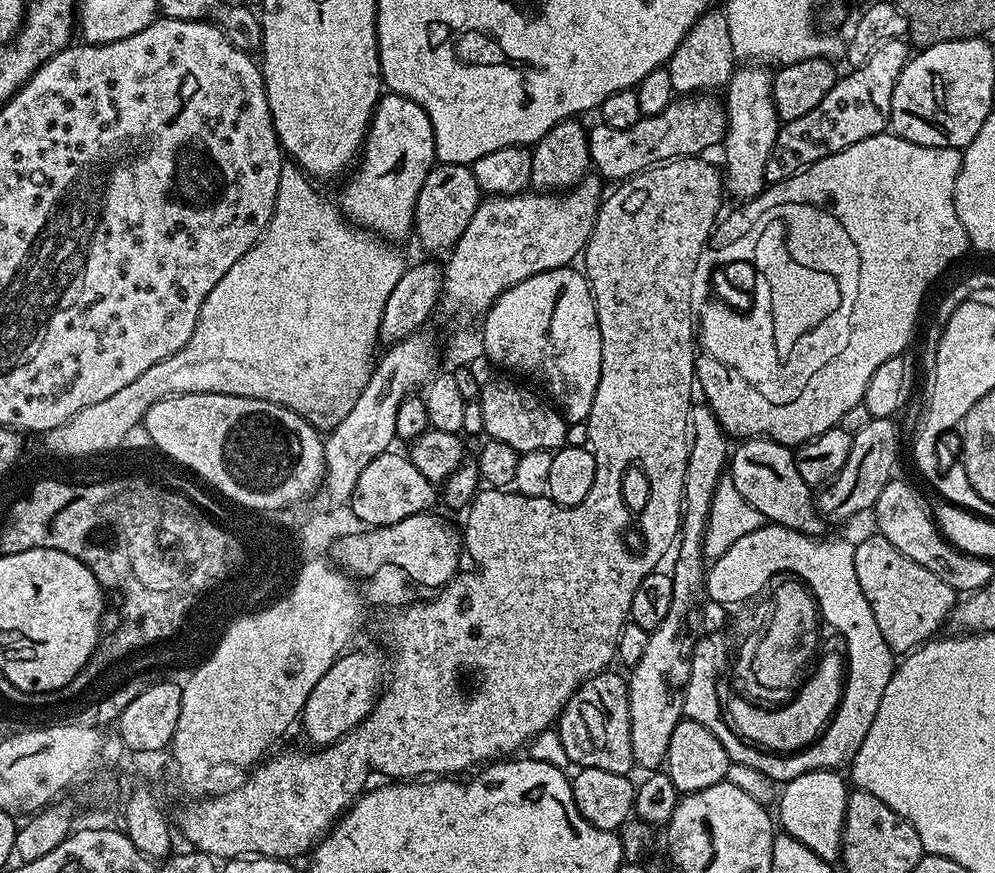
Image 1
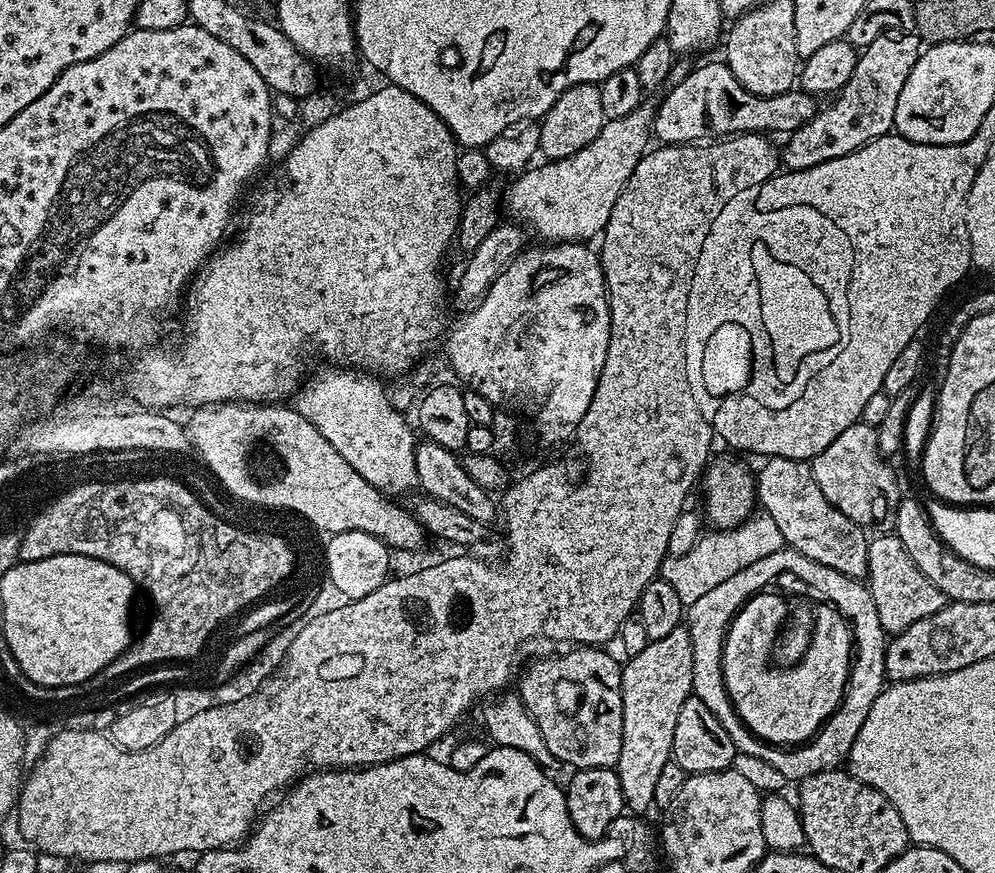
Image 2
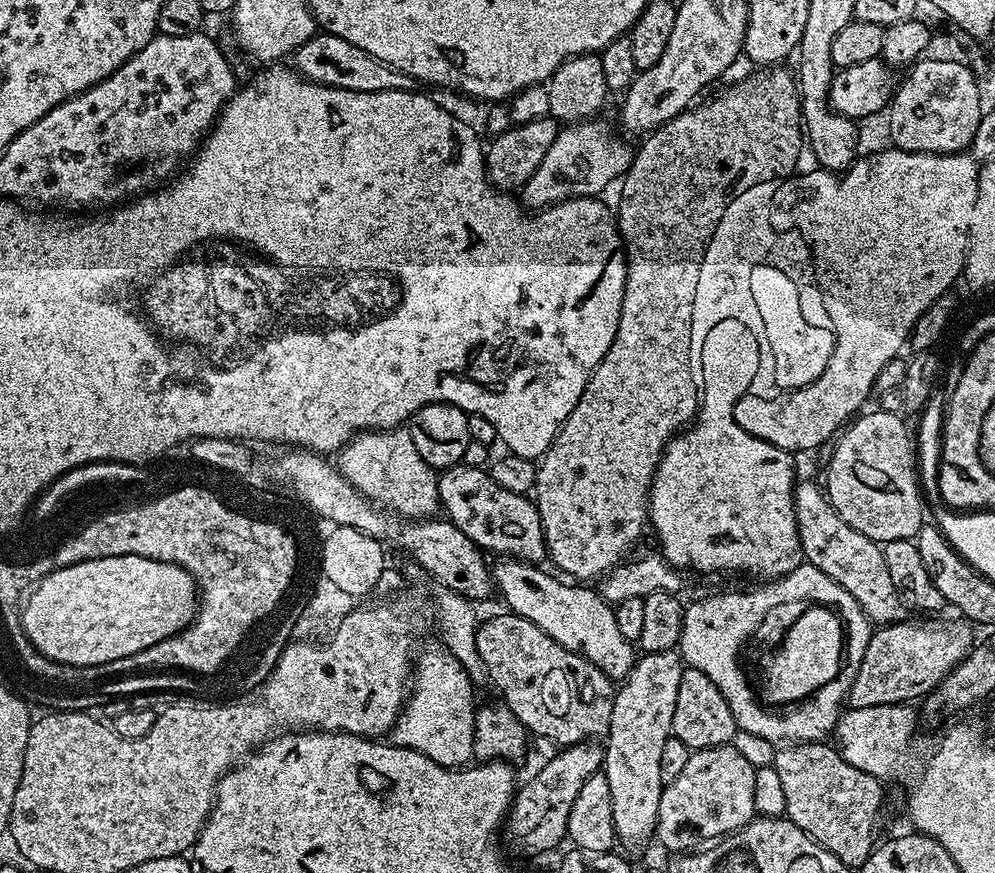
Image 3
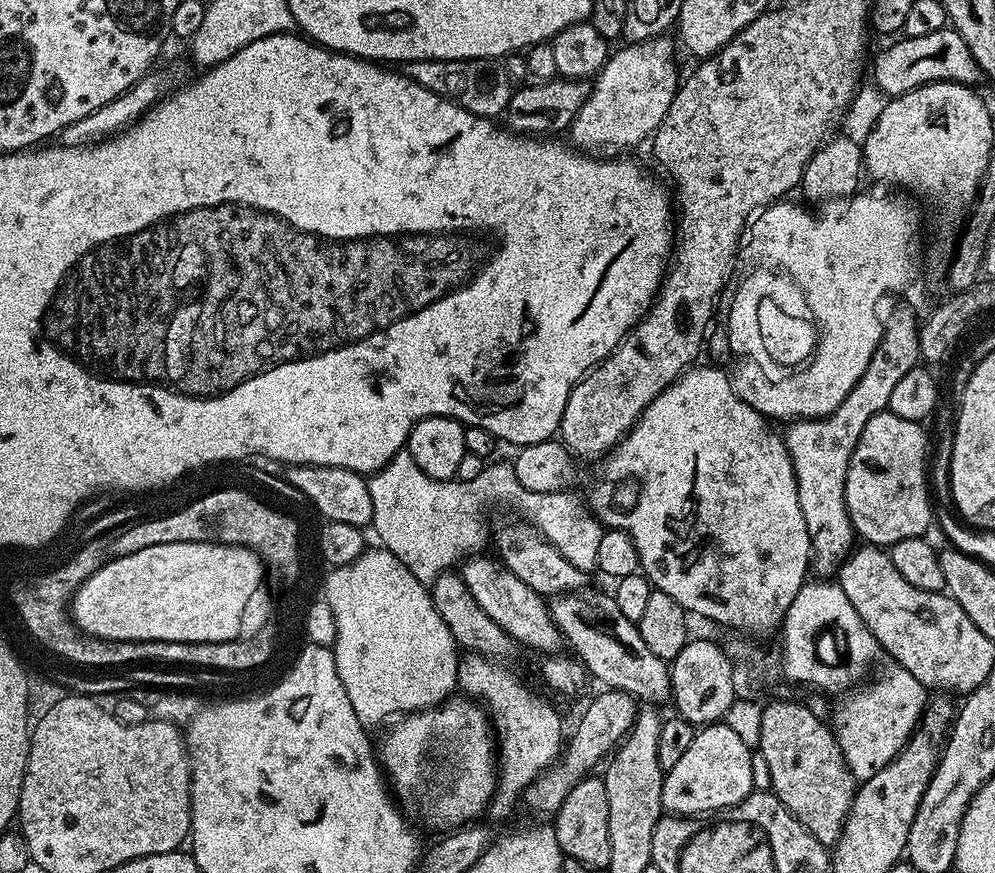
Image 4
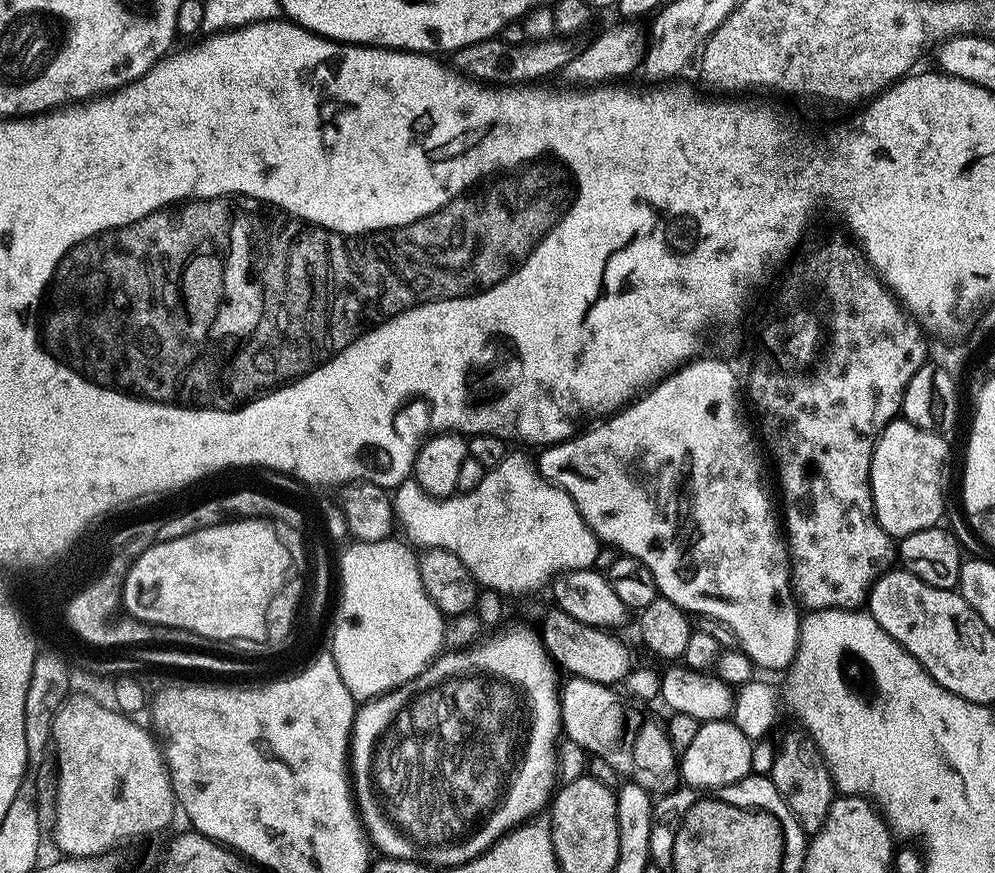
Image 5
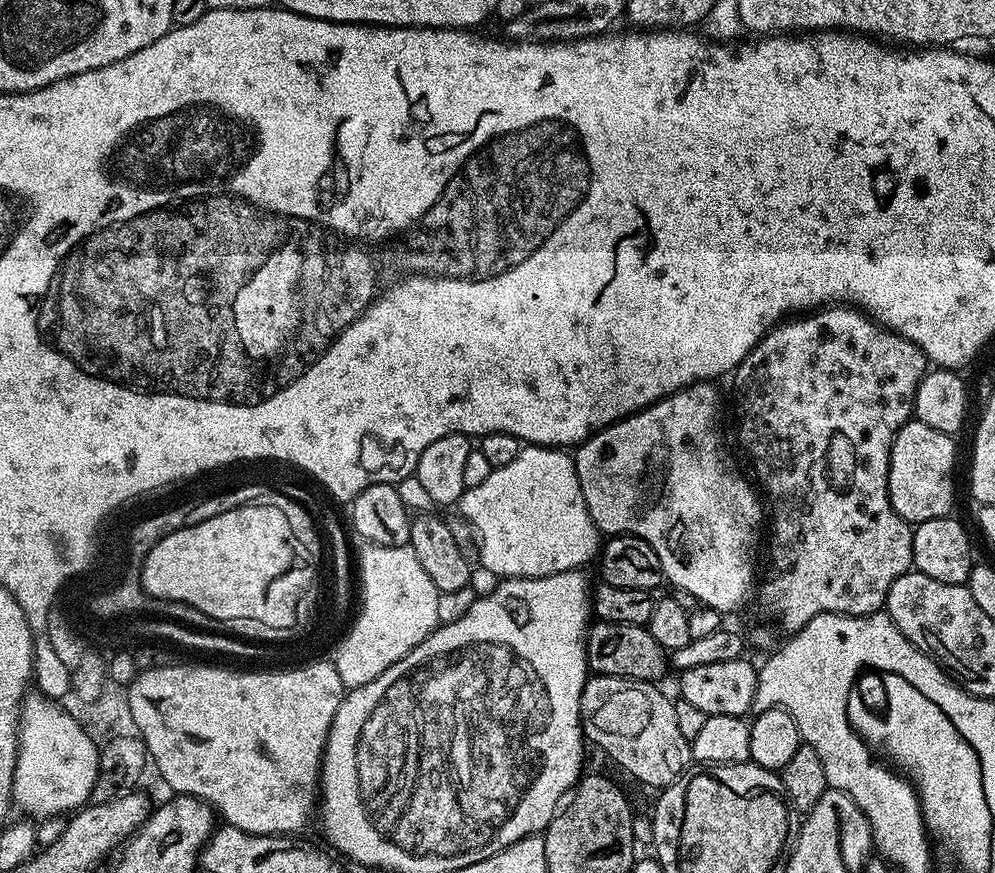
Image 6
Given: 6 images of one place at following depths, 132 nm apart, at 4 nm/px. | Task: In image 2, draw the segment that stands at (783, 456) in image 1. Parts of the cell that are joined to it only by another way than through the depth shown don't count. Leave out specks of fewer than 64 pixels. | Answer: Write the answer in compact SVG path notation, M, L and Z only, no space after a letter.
M767 457L764 464L755 473L756 477L756 499L759 507L770 518L774 518L778 530L782 530L782 538L785 545L801 552L806 558L818 562L822 566L830 566L830 570L838 570L838 574L846 574L850 578L863 581L868 575L868 542L869 537L864 536L865 529L855 524L842 510L835 508L818 490L818 482L814 482L812 465L806 460L791 460L790 458Z

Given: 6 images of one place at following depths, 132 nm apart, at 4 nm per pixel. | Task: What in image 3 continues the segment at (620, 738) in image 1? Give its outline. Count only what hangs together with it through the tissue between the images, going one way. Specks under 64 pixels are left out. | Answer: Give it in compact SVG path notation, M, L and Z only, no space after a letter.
M503 614L492 616L485 624L476 629L478 654L486 662L488 679L491 687L500 691L499 699L519 718L521 724L533 737L550 740L557 746L580 744L584 741L595 741L607 733L610 726L610 710L614 695L614 681L598 666L594 666L585 656L566 650L554 638L550 638L534 622L521 616Z

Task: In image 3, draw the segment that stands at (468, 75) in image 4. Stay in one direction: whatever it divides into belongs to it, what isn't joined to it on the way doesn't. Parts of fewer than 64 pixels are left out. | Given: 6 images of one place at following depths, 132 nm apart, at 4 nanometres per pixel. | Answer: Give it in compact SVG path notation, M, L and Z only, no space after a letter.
M325 31L312 36L310 42L306 42L294 53L294 67L304 79L310 80L314 84L325 84L331 88L341 88L342 90L415 92L418 88L417 80L410 74L391 68L386 62L374 58L374 54L366 54L366 50L354 46L354 42L346 42L346 38L331 36Z

